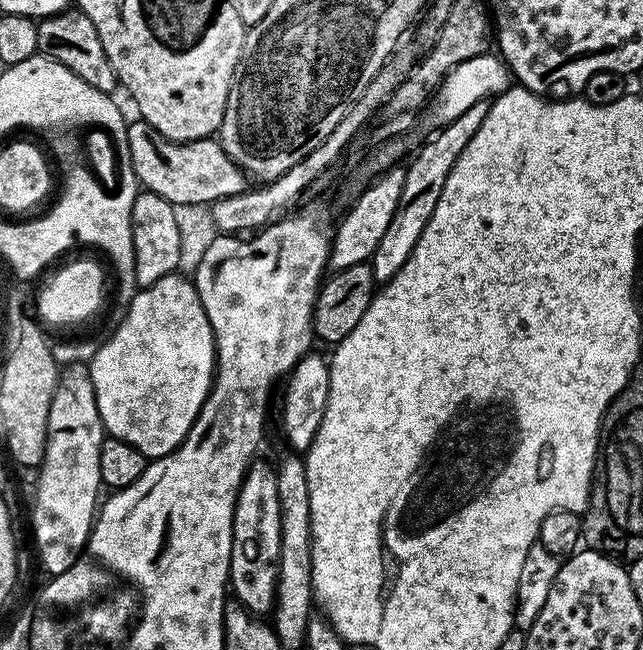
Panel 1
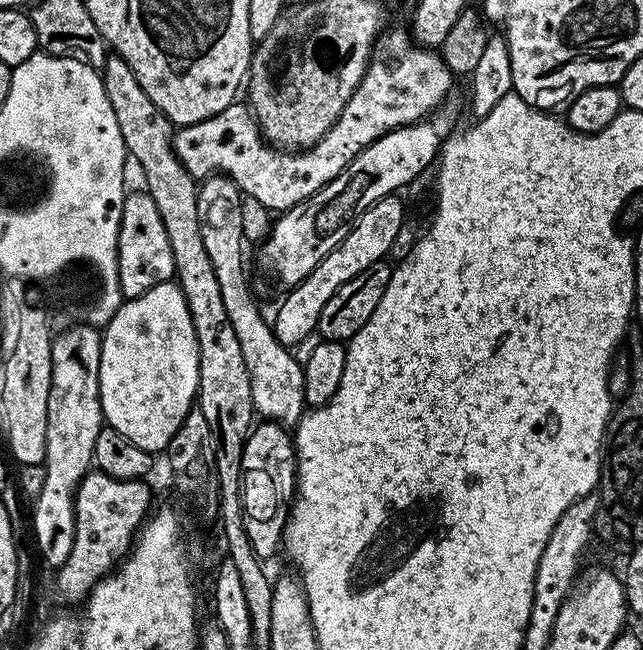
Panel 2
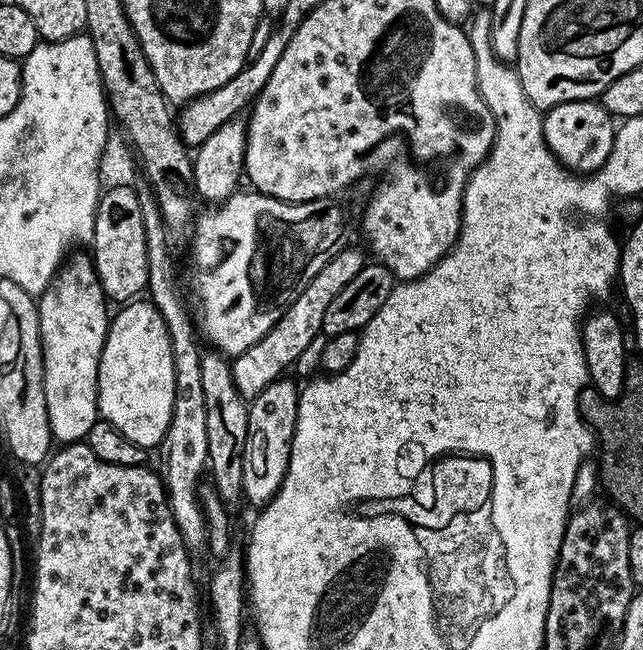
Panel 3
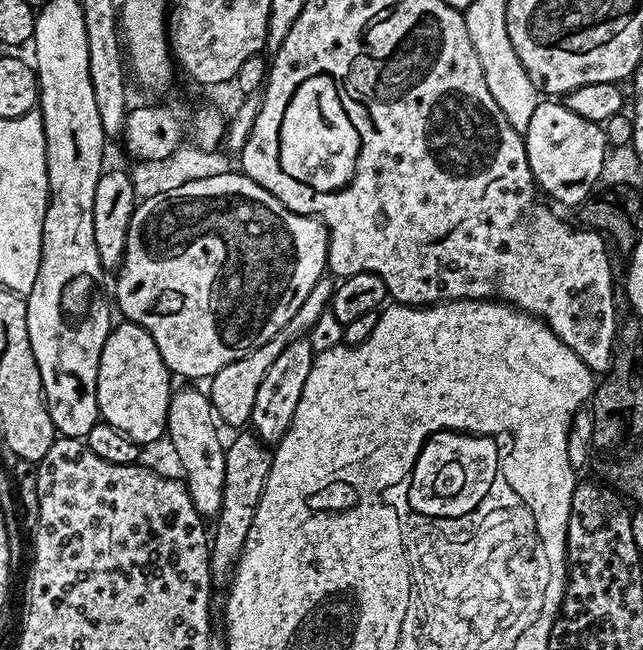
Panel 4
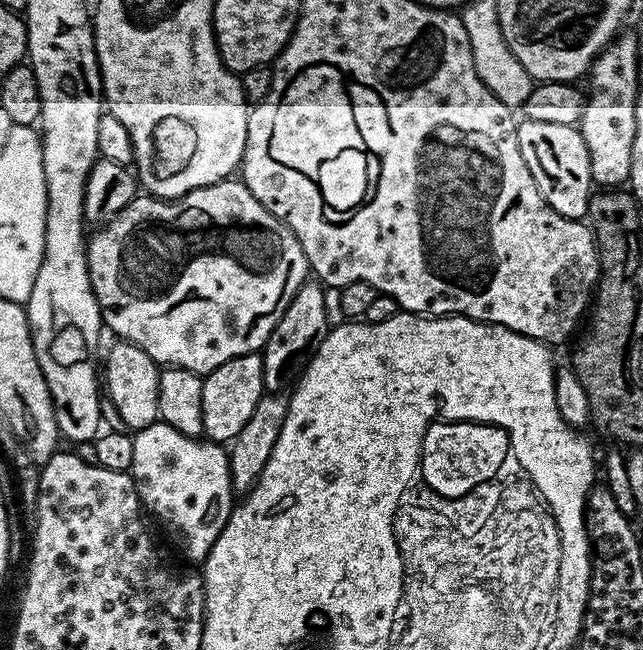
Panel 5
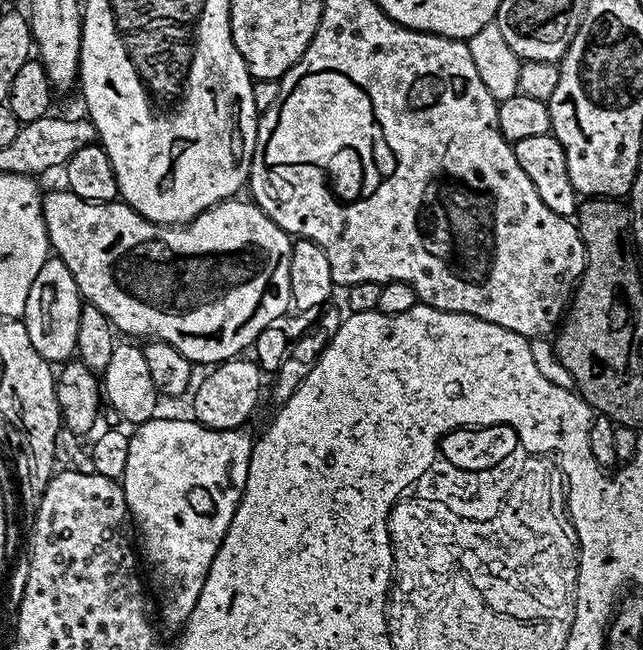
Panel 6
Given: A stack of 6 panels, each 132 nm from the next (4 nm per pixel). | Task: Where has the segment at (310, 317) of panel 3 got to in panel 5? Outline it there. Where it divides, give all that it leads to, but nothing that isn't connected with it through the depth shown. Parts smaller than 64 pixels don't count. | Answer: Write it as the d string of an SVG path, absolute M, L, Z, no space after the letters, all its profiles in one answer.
M260 352L242 354L222 362L213 372L203 377L201 422L203 435L212 442L230 442L246 426L254 406L265 395L264 357Z

